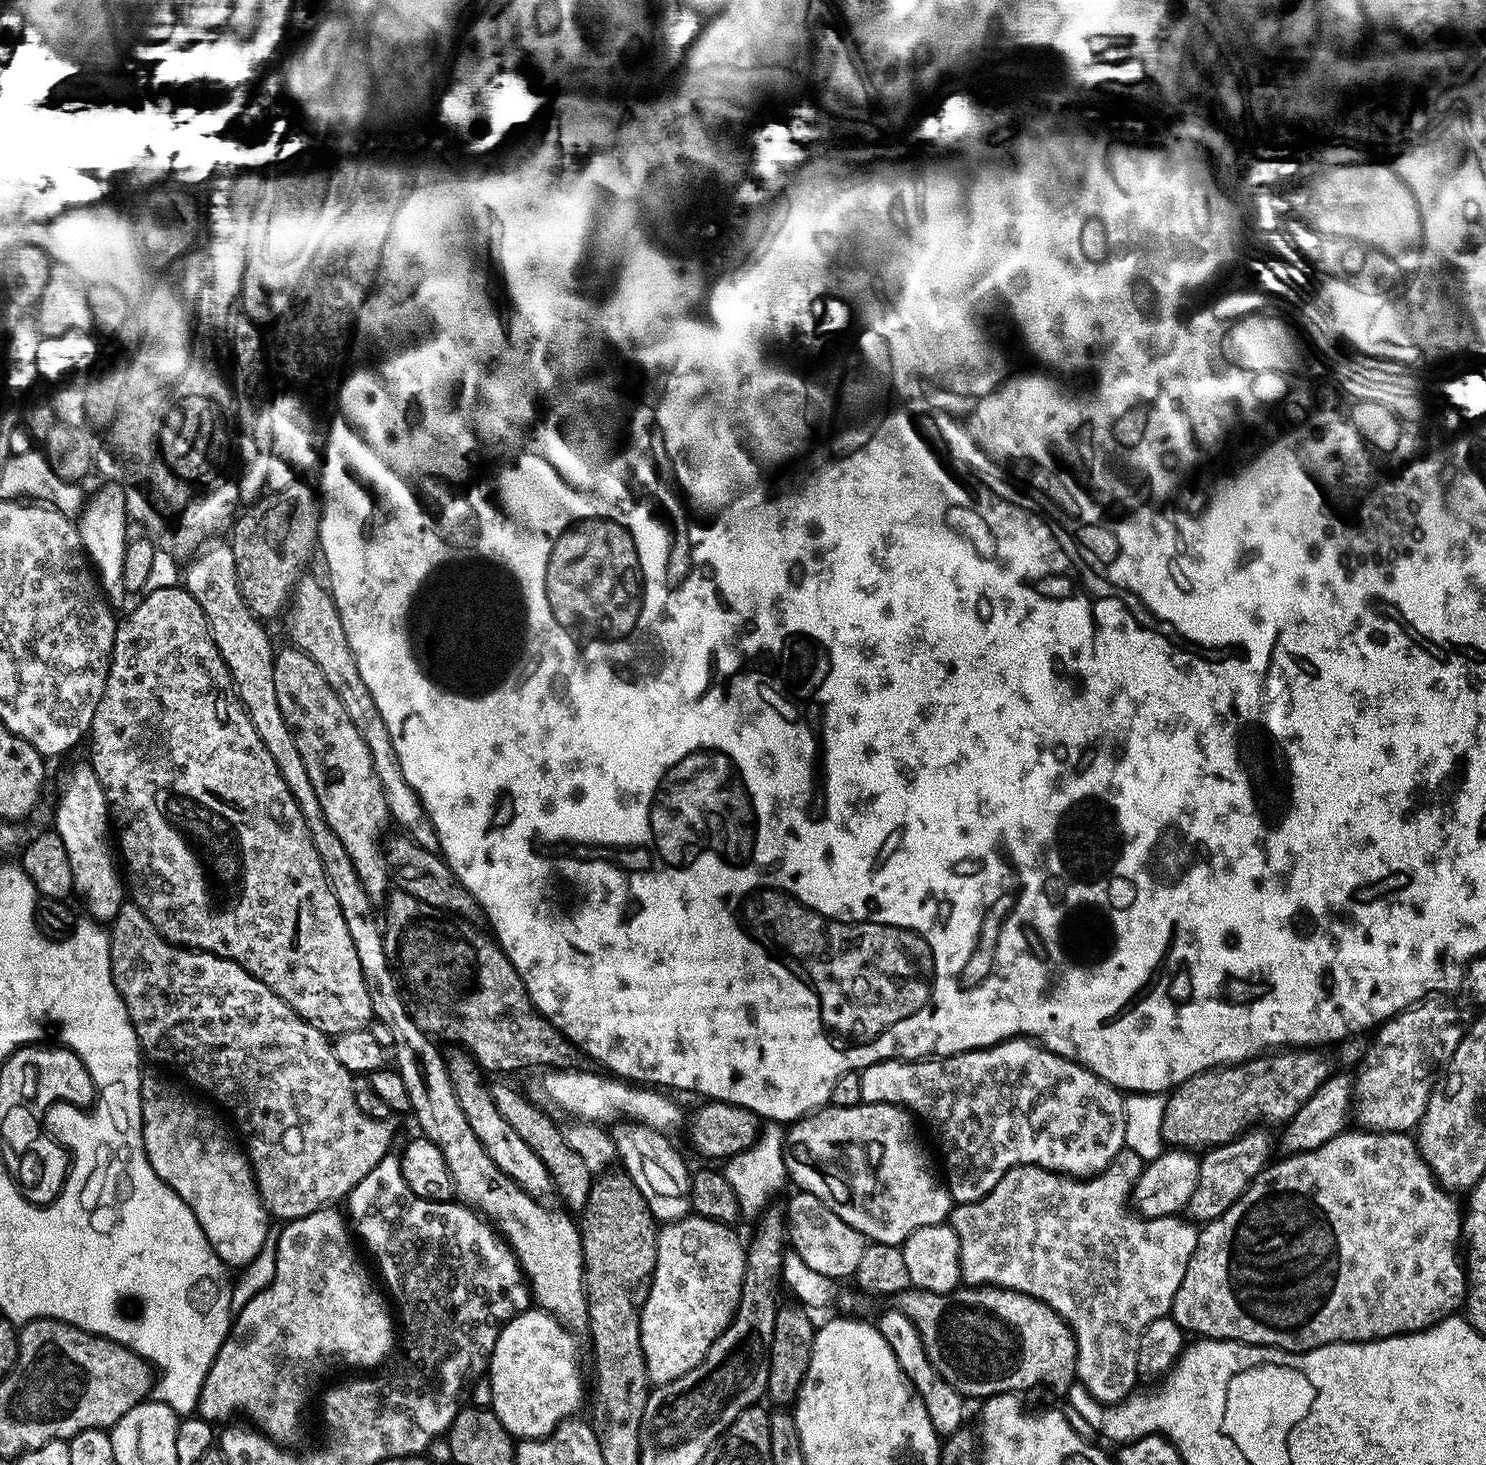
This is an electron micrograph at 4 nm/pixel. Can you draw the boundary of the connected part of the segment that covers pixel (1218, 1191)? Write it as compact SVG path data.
M1256 1126L1251 1130L1242 1133L1235 1140L1219 1144L1217 1148L1207 1149L1200 1156L1200 1173L1198 1174L1198 1184L1194 1194L1190 1194L1190 1200L1186 1207L1186 1212L1193 1221L1207 1222L1217 1220L1240 1195L1252 1184L1253 1178L1258 1173L1263 1172L1269 1163L1268 1155L1274 1148L1274 1136L1268 1132L1263 1132L1263 1127Z

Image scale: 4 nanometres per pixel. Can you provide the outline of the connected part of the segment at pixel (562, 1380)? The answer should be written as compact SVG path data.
M539 1306L507 1320L488 1360L486 1381L492 1387L490 1407L514 1438L542 1440L563 1421L577 1415L584 1400L580 1352L571 1331Z

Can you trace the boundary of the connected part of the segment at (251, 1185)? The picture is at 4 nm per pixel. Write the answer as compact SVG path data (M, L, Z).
M141 1075L140 1135L144 1138L144 1149L154 1174L158 1174L158 1178L173 1188L186 1206L190 1206L220 1261L229 1269L240 1270L260 1253L270 1235L268 1210L260 1200L260 1191L256 1188L256 1178L247 1155L241 1149L240 1152L236 1149L235 1138L220 1121L221 1113L215 1107L207 1108L202 1101L195 1100L187 1092L189 1089L184 1088L179 1088L164 1076Z

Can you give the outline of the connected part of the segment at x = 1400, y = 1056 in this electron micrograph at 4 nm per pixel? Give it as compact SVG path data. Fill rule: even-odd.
M1420 1002L1411 1008L1406 1008L1404 1011L1398 1013L1390 1020L1385 1020L1383 1024L1379 1025L1378 1031L1372 1036L1372 1045L1366 1054L1364 1063L1360 1065L1358 1071L1354 1076L1354 1120L1356 1120L1361 1129L1375 1130L1377 1132L1408 1132L1415 1129L1419 1125L1422 1114L1426 1110L1428 1100L1432 1096L1434 1085L1441 1079L1442 1069L1447 1065L1450 1057L1454 1054L1454 1050L1458 1050L1458 1042L1464 1036L1466 1031L1466 1020L1464 1024L1464 1016L1452 1004L1428 1004L1429 1002Z

